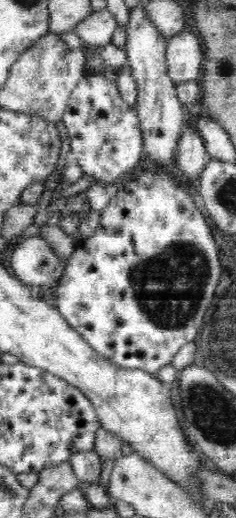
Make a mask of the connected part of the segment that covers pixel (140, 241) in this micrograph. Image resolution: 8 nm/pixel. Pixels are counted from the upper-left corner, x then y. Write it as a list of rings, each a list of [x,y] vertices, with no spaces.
[[[154,165],[146,166],[145,171],[136,178],[123,184],[123,187],[113,196],[108,205],[101,210],[101,224],[96,232],[81,242],[80,247],[74,247],[73,253],[67,258],[64,274],[53,290],[55,306],[60,316],[68,321],[76,332],[96,350],[102,357],[114,361],[118,366],[127,369],[140,369],[156,374],[160,368],[170,364],[175,354],[183,348],[184,344],[195,340],[199,336],[198,330],[203,328],[204,318],[212,302],[216,302],[218,294],[218,280],[220,280],[220,258],[218,248],[214,242],[214,230],[199,200],[186,191],[184,185],[173,178],[168,171]]]

